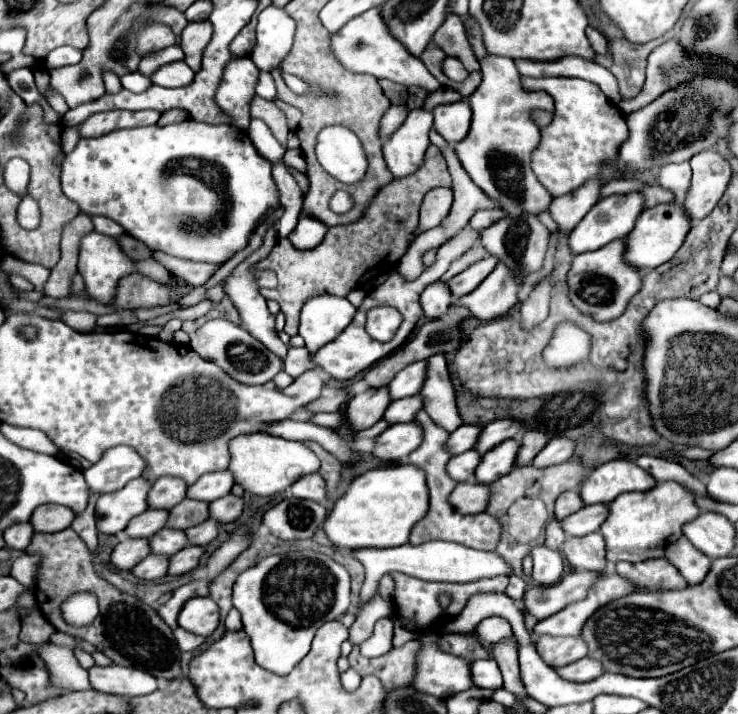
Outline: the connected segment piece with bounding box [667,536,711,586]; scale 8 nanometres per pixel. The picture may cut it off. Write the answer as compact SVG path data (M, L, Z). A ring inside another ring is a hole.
M685 536L679 538L675 544L667 546L667 560L677 566L681 576L687 580L689 586L701 584L711 568L711 558L707 558L703 552L699 552Z

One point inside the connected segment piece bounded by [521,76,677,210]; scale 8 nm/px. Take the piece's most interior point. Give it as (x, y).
(587, 130)

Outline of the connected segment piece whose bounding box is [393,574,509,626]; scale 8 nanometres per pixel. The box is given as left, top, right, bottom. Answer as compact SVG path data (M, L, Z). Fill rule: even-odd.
M393 574L393 578L395 578L395 600L397 600L399 614L405 616L405 618L415 620L419 626L429 626L429 624L433 624L433 622L439 620L439 618L453 618L453 616L457 616L457 614L465 608L465 604L469 602L471 596L481 594L481 592L501 594L501 592L505 590L505 586L508 586L509 583L509 578L502 575L480 579L477 580L477 582L467 582L467 584L423 582L423 580L405 576L405 574ZM439 594L447 594L447 596L451 598L451 602L449 602L449 606L447 606L445 610L439 606Z

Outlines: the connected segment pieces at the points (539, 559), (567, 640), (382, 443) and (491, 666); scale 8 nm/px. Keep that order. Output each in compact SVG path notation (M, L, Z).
M537 546L531 552L533 556L533 580L537 584L557 584L563 574L563 560L561 554L555 550L549 550L545 546Z
M539 636L535 646L551 668L563 668L587 656L585 640L581 640L581 636Z
M415 422L393 424L375 440L373 456L381 462L401 462L421 444L421 428Z
M493 658L471 662L471 676L479 688L503 688L503 676Z

